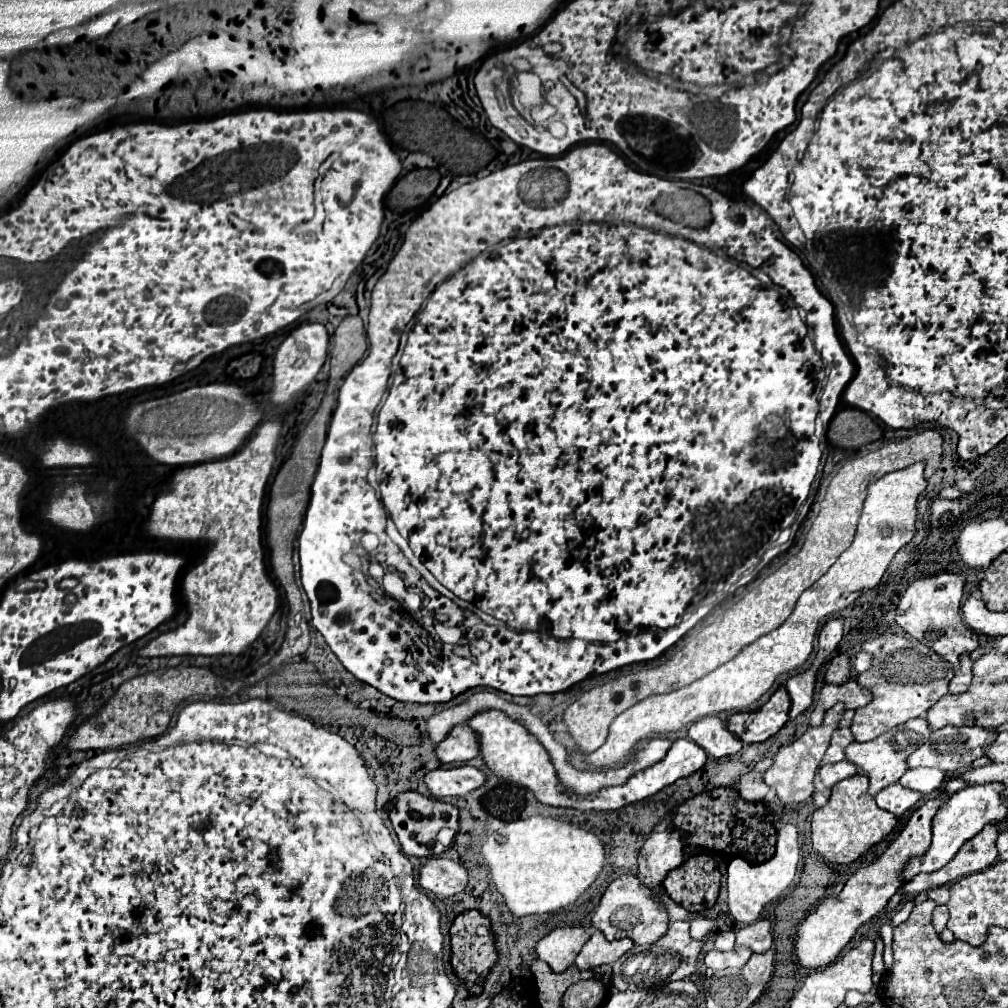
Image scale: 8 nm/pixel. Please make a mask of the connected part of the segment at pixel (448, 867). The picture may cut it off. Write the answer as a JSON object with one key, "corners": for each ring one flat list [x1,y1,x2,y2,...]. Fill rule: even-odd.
{"corners":[[430,858,420,868,420,886,436,898,450,898,460,894,468,884,468,870,448,858]]}

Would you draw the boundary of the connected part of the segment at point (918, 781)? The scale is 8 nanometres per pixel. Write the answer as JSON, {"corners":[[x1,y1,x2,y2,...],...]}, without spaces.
{"corners":[[910,768,900,778,900,784,928,796,944,784,944,778,946,778,946,772,936,768]]}

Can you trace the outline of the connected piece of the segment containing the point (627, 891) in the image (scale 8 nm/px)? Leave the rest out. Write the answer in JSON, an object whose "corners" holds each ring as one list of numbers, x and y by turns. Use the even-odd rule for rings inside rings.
{"corners":[[622,876,618,880,614,880,606,888,606,892,592,916,592,926,602,930,606,940,630,938,638,946,650,946,658,938,662,938,668,932,668,922,670,920,668,920,666,908,656,898,652,898,652,890,644,888,636,876]]}

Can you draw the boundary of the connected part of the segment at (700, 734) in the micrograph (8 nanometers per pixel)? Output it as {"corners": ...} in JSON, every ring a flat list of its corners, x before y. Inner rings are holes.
{"corners":[[706,716,694,722,688,730,688,740,704,748,704,752,712,758,732,756,742,748,742,742,736,740,734,734,730,734,726,724,718,716]]}

